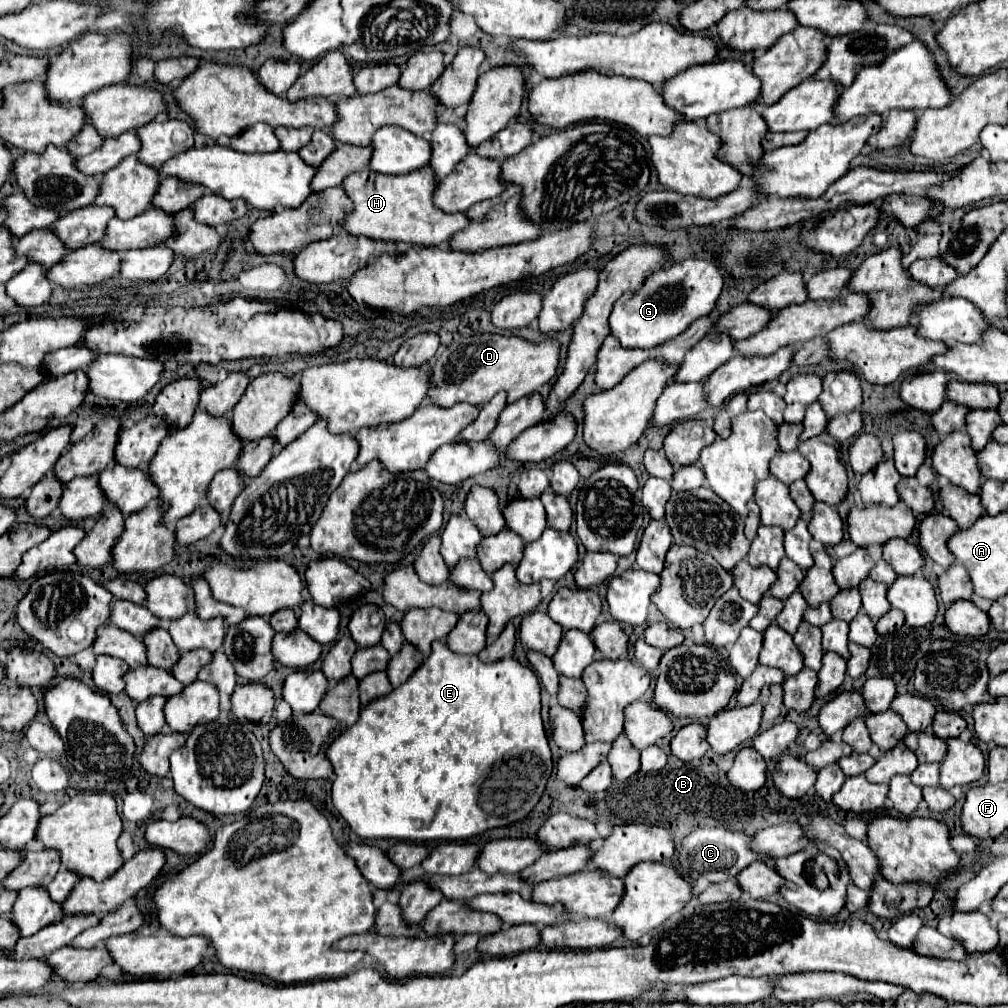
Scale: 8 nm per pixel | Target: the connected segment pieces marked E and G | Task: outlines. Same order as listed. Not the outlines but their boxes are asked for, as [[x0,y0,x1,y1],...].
[[327,642,553,842],[609,260,723,348]]

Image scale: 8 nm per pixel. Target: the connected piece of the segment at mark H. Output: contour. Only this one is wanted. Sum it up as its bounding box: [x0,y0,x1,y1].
[339,166,469,246]

